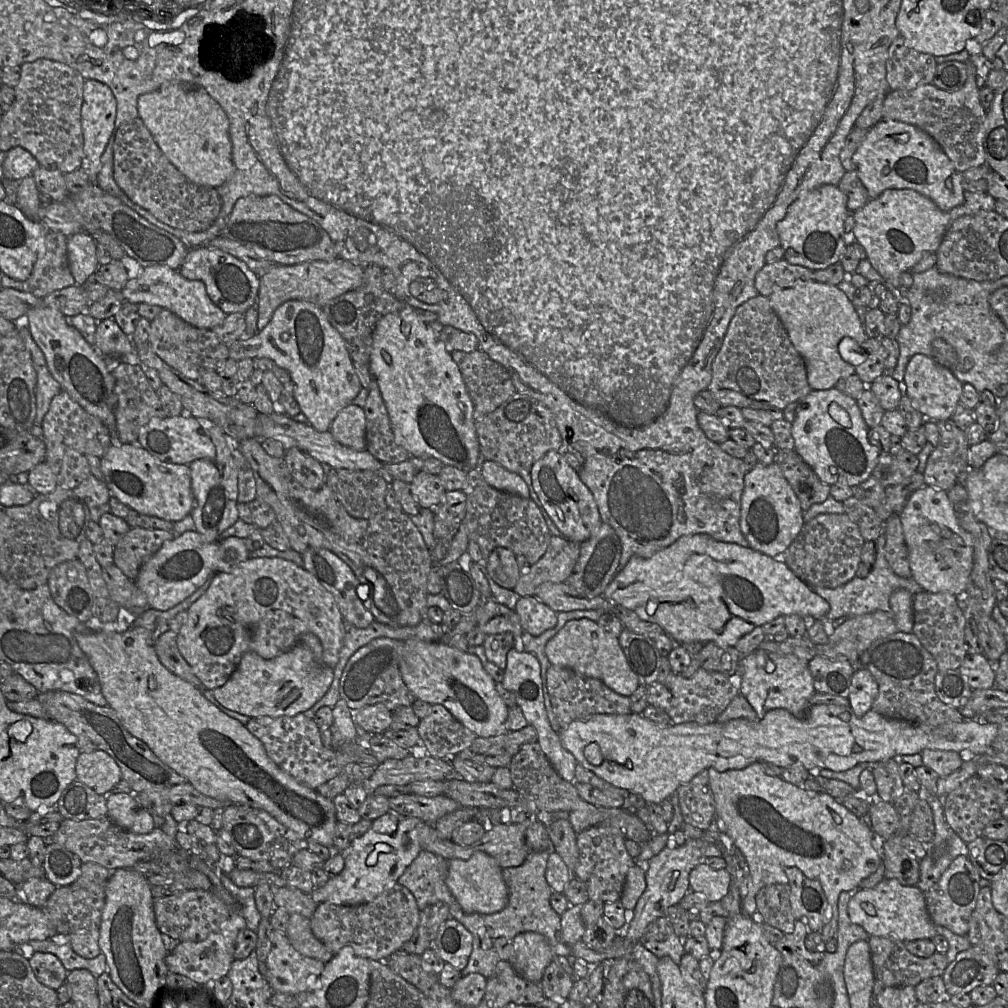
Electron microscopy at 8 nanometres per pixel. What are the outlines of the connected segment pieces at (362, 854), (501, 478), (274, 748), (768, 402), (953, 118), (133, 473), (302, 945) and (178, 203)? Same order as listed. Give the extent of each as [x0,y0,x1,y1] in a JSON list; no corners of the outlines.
[[310,811,424,905],[481,460,530,498],[245,713,380,789],[707,294,812,410],[883,63,986,172],[101,443,194,522],[286,914,334,963],[113,117,222,232]]

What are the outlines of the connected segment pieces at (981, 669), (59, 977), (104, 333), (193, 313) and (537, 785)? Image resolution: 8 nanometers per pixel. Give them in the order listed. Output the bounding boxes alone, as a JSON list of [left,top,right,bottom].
[[959,654,995,690],[29,952,68,990],[95,317,141,364],[121,266,227,329],[509,742,621,834]]

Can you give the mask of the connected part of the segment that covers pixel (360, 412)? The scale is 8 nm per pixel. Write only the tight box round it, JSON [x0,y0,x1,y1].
[329,404,366,449]

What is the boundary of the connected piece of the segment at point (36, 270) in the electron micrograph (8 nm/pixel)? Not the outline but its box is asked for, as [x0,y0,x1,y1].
[24,230,76,297]

